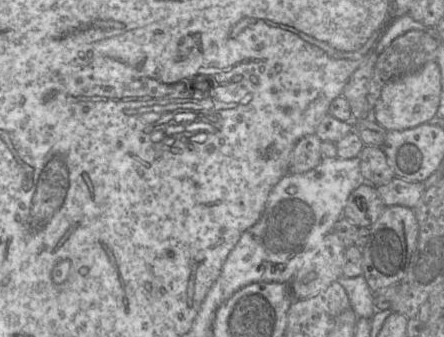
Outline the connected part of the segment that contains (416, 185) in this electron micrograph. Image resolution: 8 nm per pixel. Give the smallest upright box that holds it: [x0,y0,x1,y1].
[376,176,426,208]

